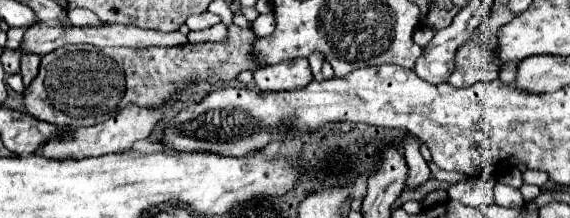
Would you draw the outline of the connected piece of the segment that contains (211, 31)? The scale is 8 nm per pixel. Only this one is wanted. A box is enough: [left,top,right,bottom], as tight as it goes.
[189,24,227,44]

